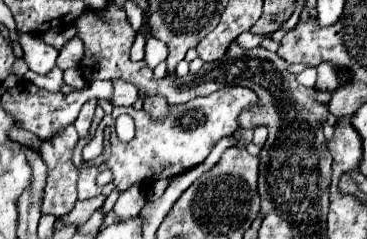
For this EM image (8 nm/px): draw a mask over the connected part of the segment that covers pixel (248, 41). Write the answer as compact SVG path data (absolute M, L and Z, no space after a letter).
M246 31L246 33L240 33L240 37L236 39L236 43L238 43L240 47L244 47L244 49L254 49L254 47L260 45L260 41L262 41L264 37L270 37L270 35L252 35L250 31Z

